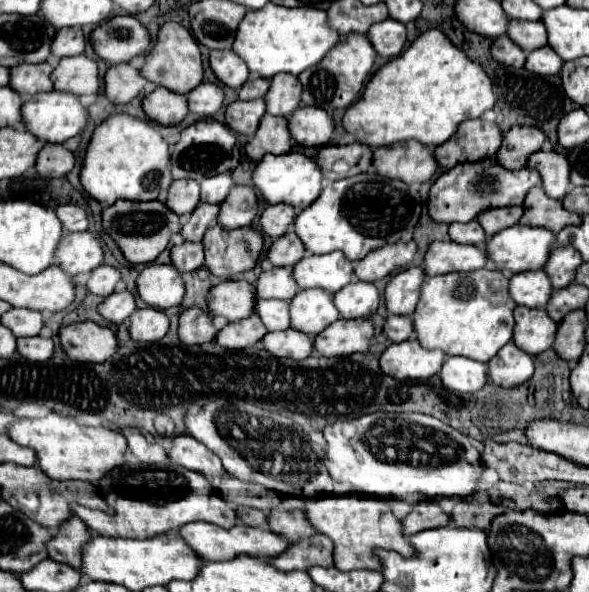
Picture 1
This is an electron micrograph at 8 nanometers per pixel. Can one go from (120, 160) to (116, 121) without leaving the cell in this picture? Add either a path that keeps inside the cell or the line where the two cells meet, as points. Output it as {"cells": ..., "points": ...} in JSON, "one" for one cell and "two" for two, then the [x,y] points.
{"cells":"one","points":[[120,137]]}

